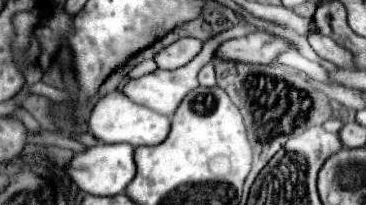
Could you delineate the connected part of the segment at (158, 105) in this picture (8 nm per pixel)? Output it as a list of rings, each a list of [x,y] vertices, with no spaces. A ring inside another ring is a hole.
[[[239,25],[239,27],[235,27],[235,29],[229,29],[229,31],[221,33],[221,35],[217,35],[215,39],[209,39],[209,41],[203,45],[201,53],[199,53],[193,61],[189,61],[187,65],[183,65],[181,69],[171,69],[171,71],[157,69],[157,71],[149,73],[149,75],[143,75],[143,77],[139,77],[139,79],[131,79],[131,81],[123,87],[123,93],[129,95],[129,99],[133,99],[133,101],[137,101],[137,103],[141,103],[141,105],[145,105],[145,107],[149,107],[149,109],[153,109],[153,111],[157,111],[157,113],[161,113],[161,115],[169,115],[169,117],[171,117],[171,115],[177,111],[177,107],[181,105],[181,101],[183,101],[195,87],[199,87],[197,75],[199,75],[199,71],[201,71],[203,65],[207,65],[209,61],[213,61],[213,53],[215,53],[217,45],[219,45],[221,41],[225,41],[225,39],[241,37],[241,35],[251,33],[251,31],[255,31],[253,25],[251,25],[251,27]]]

